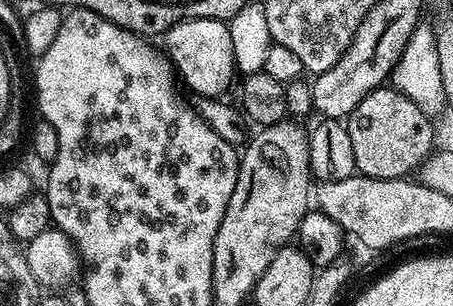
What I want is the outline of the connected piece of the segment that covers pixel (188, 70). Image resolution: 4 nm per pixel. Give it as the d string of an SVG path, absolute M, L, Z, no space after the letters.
M190 17L188 21L180 21L173 25L163 35L165 47L163 53L171 62L176 76L198 97L221 97L229 89L229 84L235 78L237 68L237 50L231 47L231 31L224 21L215 19L203 19L202 17Z

